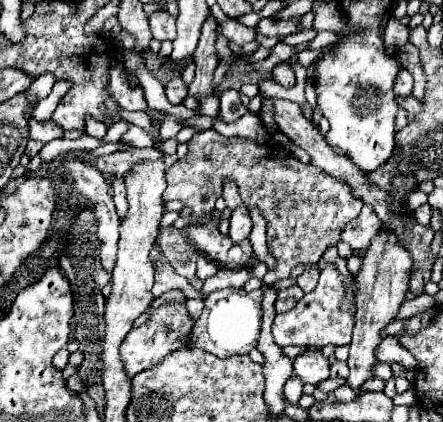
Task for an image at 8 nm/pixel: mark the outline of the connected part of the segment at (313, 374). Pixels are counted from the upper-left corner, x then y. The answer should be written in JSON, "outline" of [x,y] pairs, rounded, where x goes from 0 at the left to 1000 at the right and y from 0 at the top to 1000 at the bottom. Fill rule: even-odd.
{"outline":[[[711,829],[711,834],[688,834],[661,853],[666,886],[688,905],[716,915],[720,905],[743,896],[743,858],[738,848]]]}

